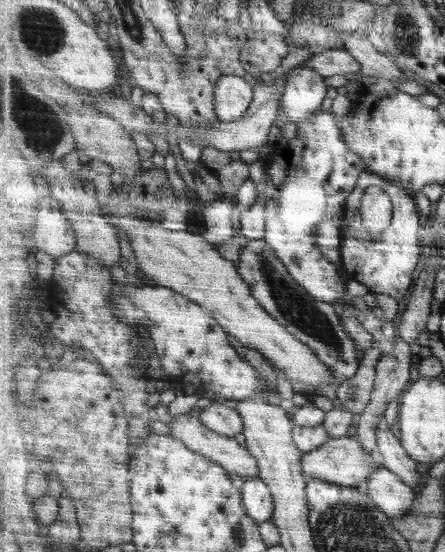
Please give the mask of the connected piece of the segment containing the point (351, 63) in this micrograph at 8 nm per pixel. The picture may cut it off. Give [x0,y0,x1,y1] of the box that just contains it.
[304,48,362,77]

